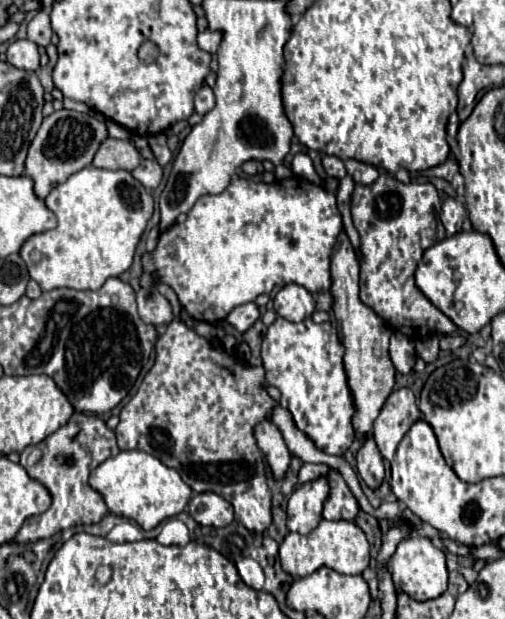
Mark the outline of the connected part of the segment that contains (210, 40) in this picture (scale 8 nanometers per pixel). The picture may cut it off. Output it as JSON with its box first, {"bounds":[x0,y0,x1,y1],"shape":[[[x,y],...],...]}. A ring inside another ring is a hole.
{"bounds":[198,29,222,53],"shape":[[[206,29],[206,31],[202,31],[198,35],[198,45],[204,51],[208,51],[208,53],[216,53],[220,41],[222,41],[222,31],[210,31],[210,29]]]}

